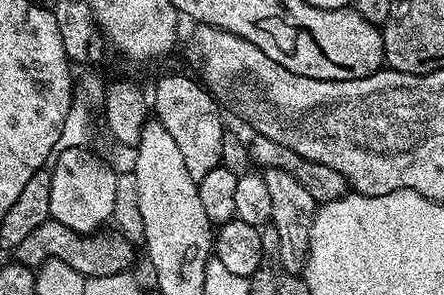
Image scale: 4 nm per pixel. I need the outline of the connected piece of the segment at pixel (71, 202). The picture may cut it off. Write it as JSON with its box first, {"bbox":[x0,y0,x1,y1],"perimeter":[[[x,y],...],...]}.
{"bbox":[49,145,117,234],"perimeter":[[[66,145],[54,157],[50,167],[51,195],[49,216],[80,234],[96,233],[112,219],[115,208],[117,175],[101,157],[88,147]]]}

